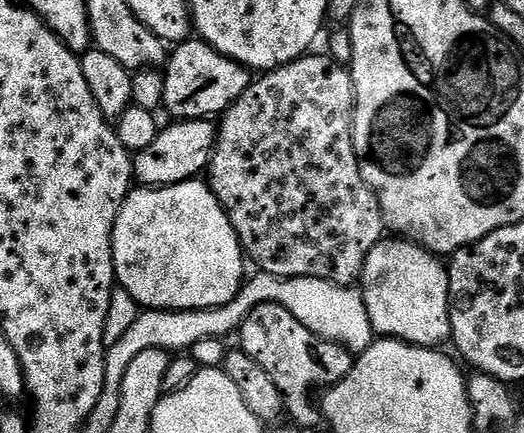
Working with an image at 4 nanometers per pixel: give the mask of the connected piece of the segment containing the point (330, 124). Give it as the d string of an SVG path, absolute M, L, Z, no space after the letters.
M306 53L292 63L285 63L274 71L266 71L254 78L249 88L220 116L217 129L217 145L213 149L213 158L207 168L207 182L213 188L215 197L223 205L242 248L250 260L258 263L266 275L277 275L281 279L326 279L332 283L352 284L360 280L371 249L380 243L386 234L385 218L377 195L363 181L359 161L353 144L353 76L344 62L338 61L328 53L313 55Z

